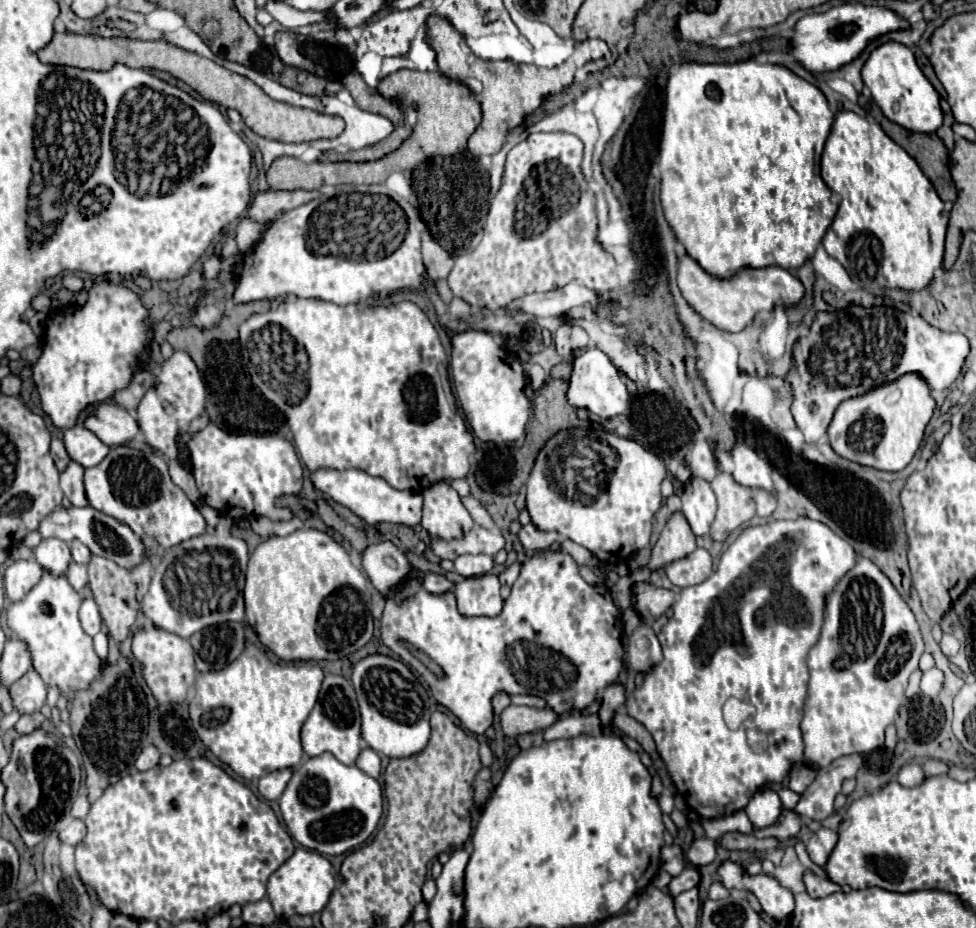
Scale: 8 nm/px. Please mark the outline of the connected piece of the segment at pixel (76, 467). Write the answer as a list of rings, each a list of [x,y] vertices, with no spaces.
[[[70,462],[66,472],[60,474],[60,486],[64,490],[64,496],[72,502],[72,506],[88,506],[82,476],[84,476],[84,468],[80,468],[80,464],[76,462]]]

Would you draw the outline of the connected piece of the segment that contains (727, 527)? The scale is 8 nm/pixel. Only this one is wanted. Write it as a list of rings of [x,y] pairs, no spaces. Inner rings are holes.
[[[718,472],[712,480],[712,490],[718,498],[718,512],[710,526],[710,536],[724,542],[732,530],[756,516],[756,504],[752,490],[738,484],[728,472]]]

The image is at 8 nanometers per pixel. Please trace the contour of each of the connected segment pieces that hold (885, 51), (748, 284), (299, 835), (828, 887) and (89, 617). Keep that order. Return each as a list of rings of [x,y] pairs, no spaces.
[[[884,42],[878,48],[874,48],[868,60],[864,62],[862,80],[870,88],[874,102],[892,122],[904,126],[906,130],[926,134],[932,134],[942,126],[940,96],[918,68],[916,58],[908,46],[898,42]]]
[[[686,256],[678,262],[678,286],[688,302],[688,306],[704,320],[708,320],[718,330],[726,332],[740,332],[746,328],[754,314],[760,310],[774,310],[774,306],[792,308],[804,298],[804,284],[792,276],[788,270],[780,266],[768,266],[768,268],[744,268],[730,280],[718,280],[706,274],[696,260]]]
[[[332,754],[306,758],[280,796],[280,812],[290,836],[320,854],[336,856],[364,844],[382,816],[380,784],[356,766],[338,762]]]
[[[804,870],[804,876],[802,876],[802,878],[804,878],[804,884],[806,884],[806,892],[808,892],[812,898],[826,898],[826,896],[842,890],[836,882],[826,880],[826,878],[810,872],[810,870]]]
[[[84,598],[82,608],[80,608],[80,622],[82,622],[84,632],[88,632],[90,636],[100,632],[102,618],[100,618],[100,612],[98,612],[98,606],[96,606],[94,598]]]

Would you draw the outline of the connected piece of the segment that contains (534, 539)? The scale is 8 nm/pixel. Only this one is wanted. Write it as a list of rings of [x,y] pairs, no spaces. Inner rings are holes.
[[[528,524],[528,528],[522,528],[518,532],[518,540],[530,552],[534,552],[534,550],[548,550],[558,540],[558,532],[542,532],[536,526]]]

